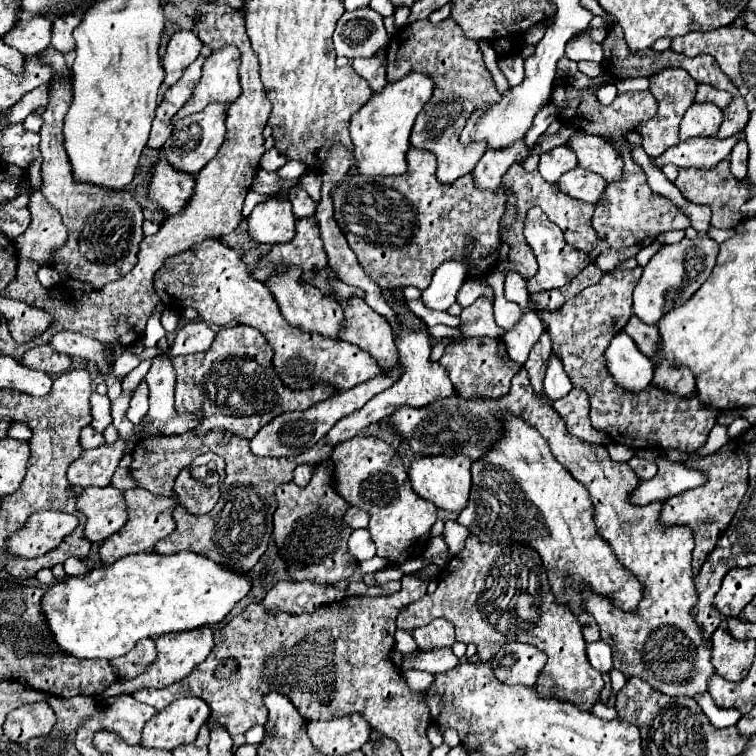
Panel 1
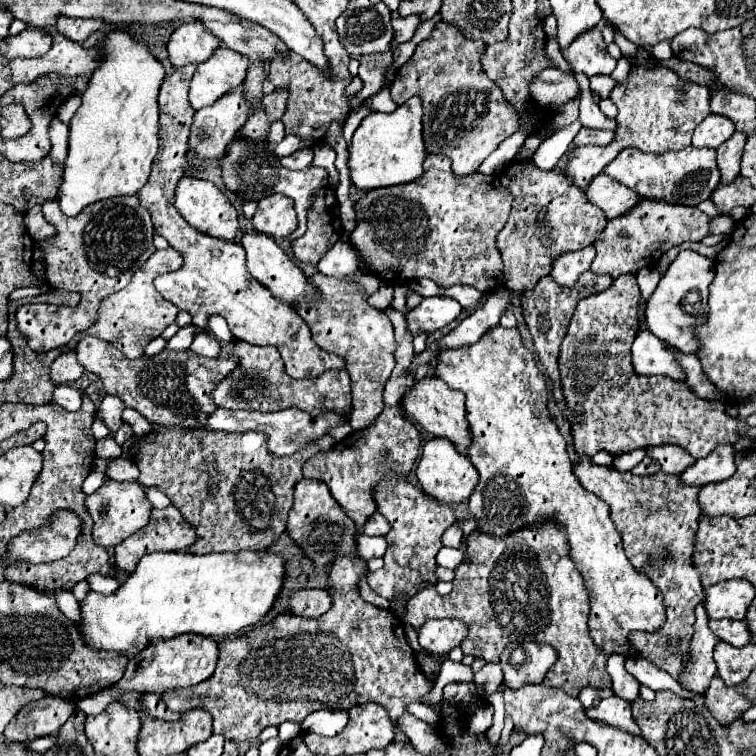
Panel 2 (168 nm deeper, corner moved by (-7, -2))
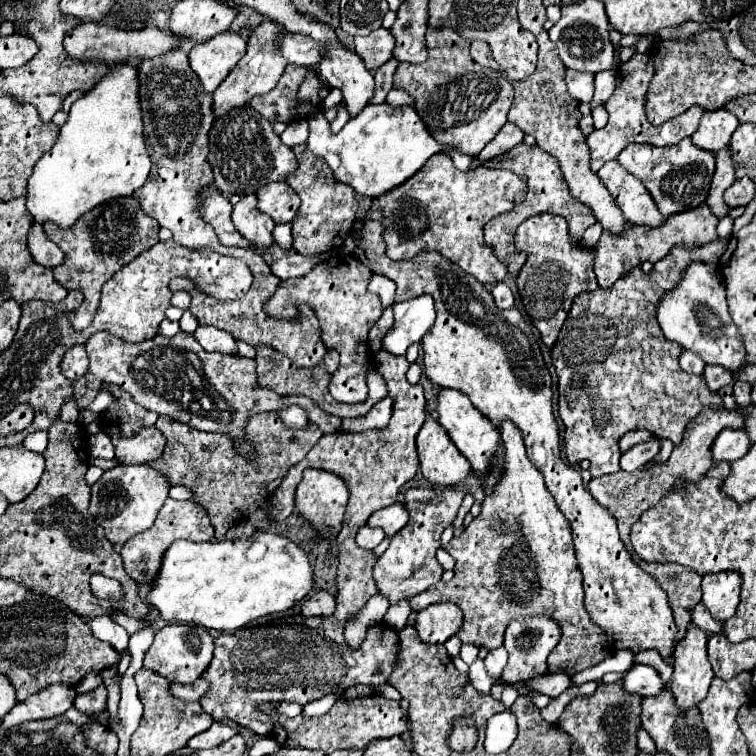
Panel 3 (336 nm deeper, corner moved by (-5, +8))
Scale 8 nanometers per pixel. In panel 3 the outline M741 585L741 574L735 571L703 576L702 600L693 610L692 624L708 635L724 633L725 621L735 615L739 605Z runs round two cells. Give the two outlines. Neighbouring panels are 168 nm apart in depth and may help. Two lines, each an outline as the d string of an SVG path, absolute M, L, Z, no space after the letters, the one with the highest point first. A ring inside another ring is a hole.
M739 572L709 573L702 577L702 600L711 616L727 621L735 615L740 602L742 578Z
M699 602L692 613L692 624L696 624L708 635L724 633L725 621L717 620L711 616L705 604Z

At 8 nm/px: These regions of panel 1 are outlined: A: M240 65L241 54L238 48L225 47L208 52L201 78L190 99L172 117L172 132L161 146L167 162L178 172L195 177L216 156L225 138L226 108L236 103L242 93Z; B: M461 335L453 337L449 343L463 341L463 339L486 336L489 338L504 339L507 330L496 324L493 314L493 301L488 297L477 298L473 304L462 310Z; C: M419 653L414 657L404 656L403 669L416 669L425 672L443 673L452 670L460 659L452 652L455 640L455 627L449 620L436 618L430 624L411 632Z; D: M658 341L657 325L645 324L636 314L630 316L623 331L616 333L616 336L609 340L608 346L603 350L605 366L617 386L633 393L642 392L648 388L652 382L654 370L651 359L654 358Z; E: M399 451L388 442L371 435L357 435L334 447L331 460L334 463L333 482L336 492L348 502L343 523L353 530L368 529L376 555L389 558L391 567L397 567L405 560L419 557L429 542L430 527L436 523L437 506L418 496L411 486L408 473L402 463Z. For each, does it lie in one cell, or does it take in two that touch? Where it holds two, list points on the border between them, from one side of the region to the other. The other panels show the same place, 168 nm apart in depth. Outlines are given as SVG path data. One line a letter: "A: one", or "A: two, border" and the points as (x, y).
A: two, border (226, 107), (217, 102), (209, 103), (196, 113), (191, 113), (179, 119), (173, 125)
B: one
C: two, border (450, 647), (435, 647), (431, 650), (419, 651)
D: two, border (622, 331), (635, 345), (650, 359)
E: two, border (349, 505), (361, 508), (368, 515), (367, 528)

